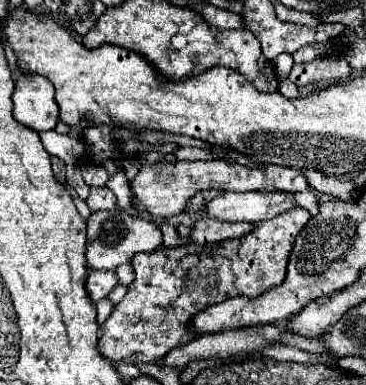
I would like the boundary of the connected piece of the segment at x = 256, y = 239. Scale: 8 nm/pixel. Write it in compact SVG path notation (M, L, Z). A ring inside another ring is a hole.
M291 207L289 211L277 215L275 219L255 223L251 233L237 239L227 239L221 243L207 243L207 245L185 243L179 247L159 247L151 253L137 253L131 259L135 279L131 285L127 285L127 295L123 297L121 303L113 307L109 319L101 327L101 339L99 339L101 355L105 355L113 363L159 361L165 357L169 349L179 347L189 339L195 339L195 335L187 329L187 325L197 311L203 311L209 305L221 303L237 295L259 297L263 291L281 285L285 279L285 267L287 267L289 251L293 247L293 239L297 237L297 231L301 231L301 227L309 221L309 217L311 213L307 209Z

